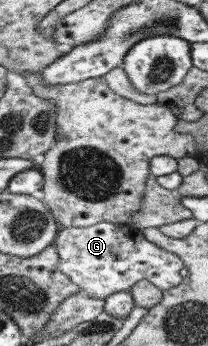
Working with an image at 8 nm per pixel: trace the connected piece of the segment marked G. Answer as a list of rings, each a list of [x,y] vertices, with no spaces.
[[[103,221],[86,227],[62,227],[56,232],[54,246],[57,248],[59,256],[59,271],[67,276],[73,285],[79,287],[80,291],[87,293],[91,298],[103,300],[111,294],[130,291],[137,282],[143,280],[149,281],[151,285],[163,292],[175,289],[183,282],[181,270],[184,268],[184,263],[179,255],[167,252],[167,250],[163,250],[163,247],[147,242],[141,230],[135,229],[129,224],[121,225],[119,221]]]

